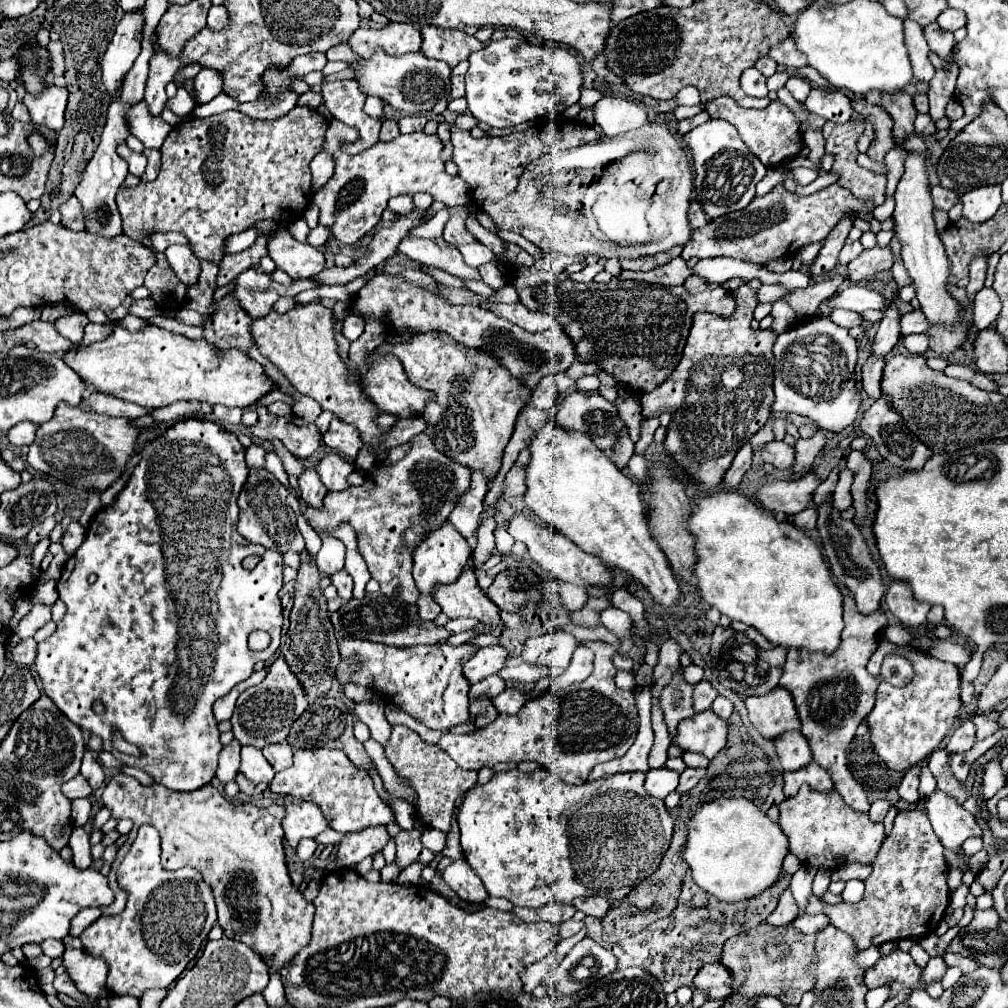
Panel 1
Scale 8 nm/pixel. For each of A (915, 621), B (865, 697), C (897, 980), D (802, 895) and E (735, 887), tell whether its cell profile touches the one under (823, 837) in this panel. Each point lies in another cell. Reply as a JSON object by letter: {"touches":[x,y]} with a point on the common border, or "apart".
{"A":"apart","B":{"touches":[847,804]},"C":"apart","D":{"touches":[810,866]},"E":{"touches":[785,835]}}

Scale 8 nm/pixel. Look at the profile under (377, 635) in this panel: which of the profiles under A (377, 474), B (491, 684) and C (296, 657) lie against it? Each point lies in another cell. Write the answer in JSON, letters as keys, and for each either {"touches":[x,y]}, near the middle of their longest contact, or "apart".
{"A":{"touches":[399,599]},"B":"apart","C":{"touches":[332,627]}}

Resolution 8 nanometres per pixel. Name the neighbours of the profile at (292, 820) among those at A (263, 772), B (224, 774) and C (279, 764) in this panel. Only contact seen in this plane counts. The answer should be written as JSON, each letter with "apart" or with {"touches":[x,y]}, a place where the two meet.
{"A":"apart","B":"apart","C":"apart"}

